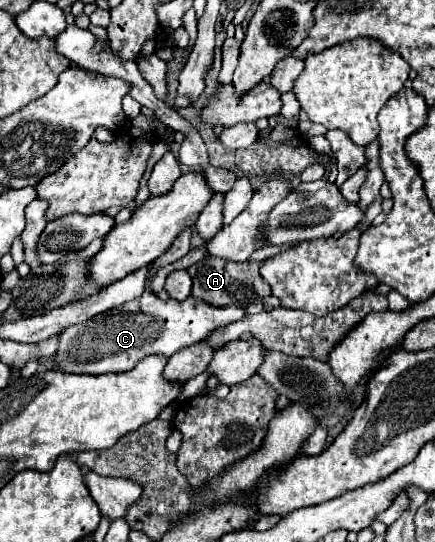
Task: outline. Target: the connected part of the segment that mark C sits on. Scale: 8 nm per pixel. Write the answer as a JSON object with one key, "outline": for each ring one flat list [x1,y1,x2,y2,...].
{"outline":[[185,229,177,235,173,245,167,249,165,255,157,257,151,263,151,271,147,277,147,287,141,297,127,301,121,307,109,309,109,313,101,313,89,321,69,325,59,335,59,345,55,353,55,363,63,373,77,373,77,375,105,375,105,373,125,373,137,365,139,359,147,355,165,355,171,357,179,349,185,349,193,343,203,341,209,331,233,323,245,315,239,307,225,307,217,309,207,305,205,301,197,301,195,297,187,297,185,301,169,299,161,301,151,291,151,281,159,267,169,265,181,259,189,251,191,229]]}

